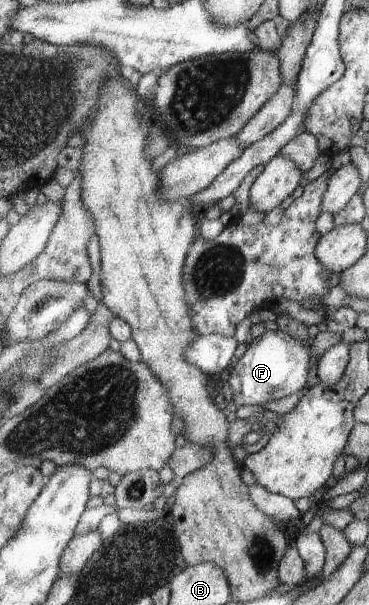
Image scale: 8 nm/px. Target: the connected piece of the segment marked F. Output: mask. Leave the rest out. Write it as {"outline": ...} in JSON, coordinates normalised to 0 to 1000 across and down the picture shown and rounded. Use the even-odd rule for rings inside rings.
{"outline":[[[753,544],[721,545],[710,555],[680,562],[618,625],[640,673],[680,669],[702,678],[732,663],[827,648],[840,631],[840,574]]]}

